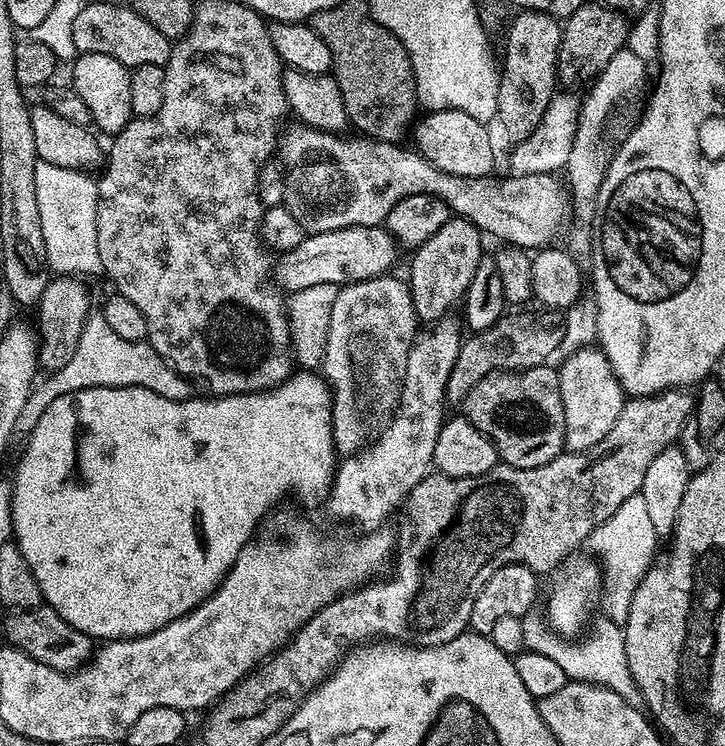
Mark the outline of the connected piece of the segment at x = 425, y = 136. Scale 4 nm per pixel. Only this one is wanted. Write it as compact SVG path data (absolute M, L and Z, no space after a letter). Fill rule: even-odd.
M462 110L428 112L415 121L414 148L431 164L438 166L438 170L446 170L446 174L458 174L462 178L490 176L493 175L492 167L496 164L496 148L492 145L488 128L489 125L485 121L470 118L470 114L462 114Z

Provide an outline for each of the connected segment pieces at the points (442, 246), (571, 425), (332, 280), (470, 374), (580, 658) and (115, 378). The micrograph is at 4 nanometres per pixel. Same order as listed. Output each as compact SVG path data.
M453 215L431 236L421 247L411 253L412 269L406 275L406 283L412 292L412 301L417 317L421 321L440 322L452 307L459 305L468 293L470 278L474 278L474 270L478 270L480 257L485 255L486 248L480 245L482 233L469 220Z
M591 346L578 350L562 360L558 368L558 386L562 390L562 410L566 414L564 443L573 452L585 452L593 448L610 430L624 409L626 394L620 379L614 374L606 354L599 347Z
M356 226L343 227L342 230L315 232L305 235L304 240L284 254L287 268L300 276L298 286L309 289L310 286L335 284L343 286L372 277L389 273L400 251L396 240L387 227Z
M548 310L537 320L528 316L500 317L490 330L473 332L461 343L458 358L454 362L454 370L450 370L450 378L446 382L445 401L449 405L459 405L492 372L525 372L527 368L536 368L539 364L548 364L556 355L556 348L562 342L564 321L561 313Z
M529 614L523 617L522 625L524 624L524 645L523 647L530 652L537 652L538 654L546 654L549 658L554 658L562 666L569 681L580 680L584 684L597 684L603 688L614 690L614 694L618 694L618 698L626 698L626 702L630 702L630 706L638 709L644 708L644 699L638 690L638 686L634 682L634 674L630 674L630 662L626 662L626 646L624 645L624 629L621 625L616 624L609 618L602 618L602 620L593 619L592 633L589 634L585 640L583 638L577 639L573 642L571 639L557 636L555 632L546 627L545 621L536 617L536 614Z
M103 314L89 315L86 326L82 330L82 338L78 338L78 350L74 350L74 358L62 366L62 370L51 373L48 381L37 383L32 389L26 406L22 406L20 423L21 433L27 434L38 426L38 418L62 394L70 394L87 388L126 388L138 387L152 390L154 394L162 394L162 398L171 400L187 400L193 395L194 388L189 381L172 369L170 364L152 349L151 344L142 340L118 338Z

